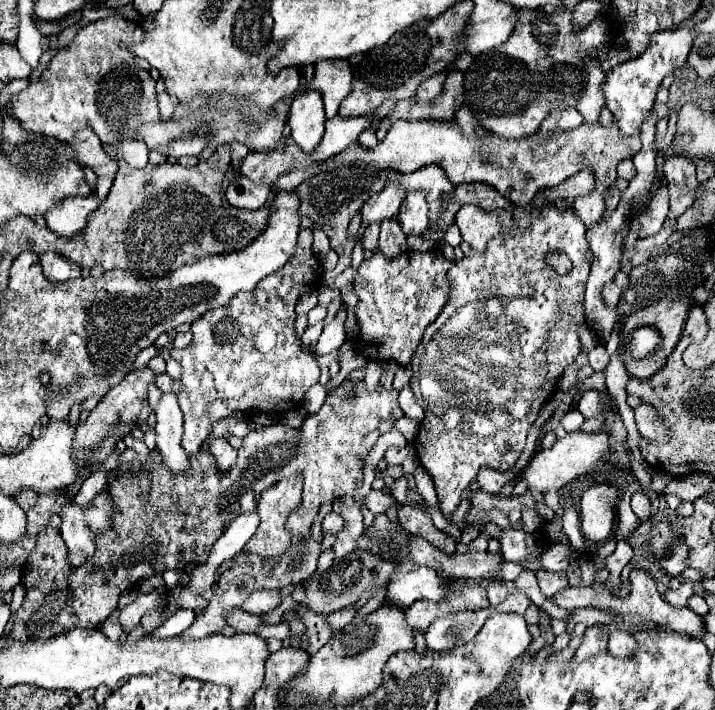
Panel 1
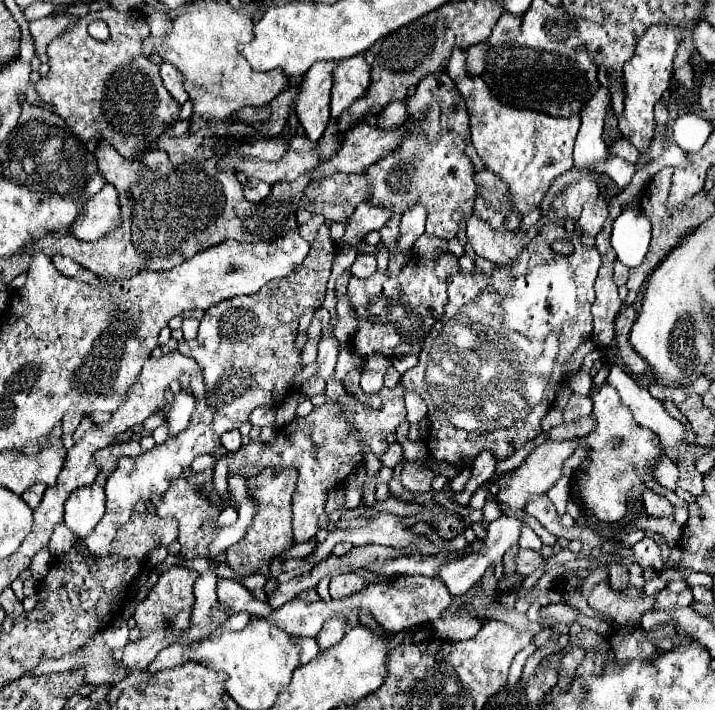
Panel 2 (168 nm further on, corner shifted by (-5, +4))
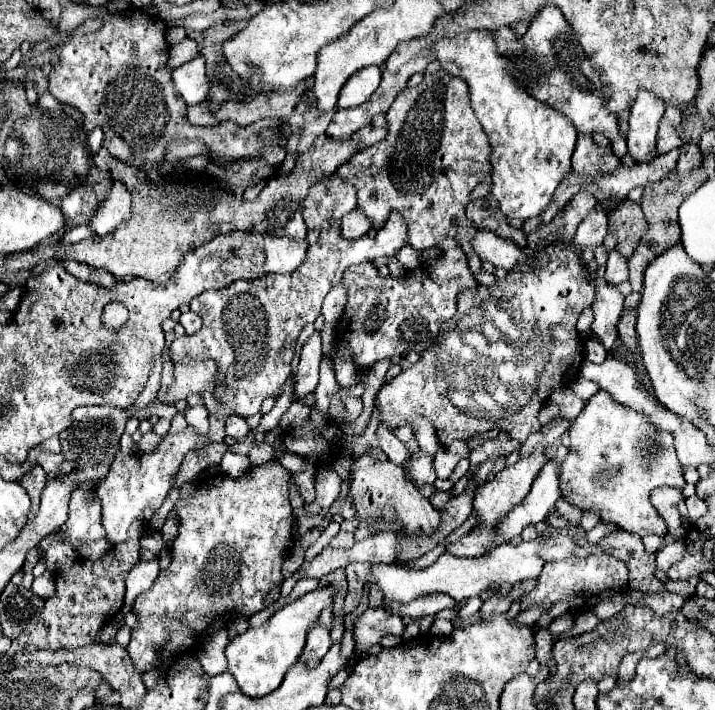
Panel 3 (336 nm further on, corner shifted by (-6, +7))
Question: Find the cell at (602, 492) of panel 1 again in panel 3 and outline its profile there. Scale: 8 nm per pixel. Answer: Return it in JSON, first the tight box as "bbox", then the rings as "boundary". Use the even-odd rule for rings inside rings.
{"bbox":[560,390,684,534],"boundary":[[[606,390],[596,392],[588,402],[580,416],[572,422],[570,430],[570,450],[568,458],[560,472],[560,490],[562,498],[580,510],[594,510],[604,522],[614,522],[618,528],[628,530],[632,534],[666,534],[666,524],[662,522],[660,514],[650,504],[650,492],[658,486],[672,486],[682,488],[684,476],[682,466],[676,458],[676,450],[672,444],[670,434],[656,430],[642,418],[642,414],[630,410],[628,406],[618,404]]]}

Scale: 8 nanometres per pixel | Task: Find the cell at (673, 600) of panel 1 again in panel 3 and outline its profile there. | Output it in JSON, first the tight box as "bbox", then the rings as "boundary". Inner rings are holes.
{"bbox":[642,592,686,616],"boundary":[[[664,592],[664,594],[646,594],[644,596],[644,602],[642,606],[654,610],[658,616],[670,612],[670,610],[680,610],[684,606],[686,598],[680,596],[680,594],[670,594],[670,592]]]}

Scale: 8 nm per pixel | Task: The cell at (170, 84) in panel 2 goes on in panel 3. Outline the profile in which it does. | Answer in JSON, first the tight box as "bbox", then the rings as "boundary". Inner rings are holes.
{"bbox":[166,38,198,70],"boundary":[[[186,38],[186,40],[182,40],[180,44],[172,46],[172,48],[170,48],[168,62],[166,62],[166,68],[168,68],[168,70],[176,70],[178,66],[182,66],[182,64],[190,62],[192,58],[196,58],[196,54],[198,54],[196,48],[198,48],[198,46],[196,46],[196,42],[194,42],[192,38]]]}

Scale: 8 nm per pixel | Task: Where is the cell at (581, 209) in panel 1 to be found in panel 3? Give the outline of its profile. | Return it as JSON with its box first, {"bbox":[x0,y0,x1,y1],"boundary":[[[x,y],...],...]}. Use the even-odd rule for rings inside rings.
{"bbox":[576,204,608,248],"boundary":[[[598,204],[578,226],[576,244],[582,248],[596,248],[602,244],[606,232],[608,232],[608,216],[604,208]]]}

